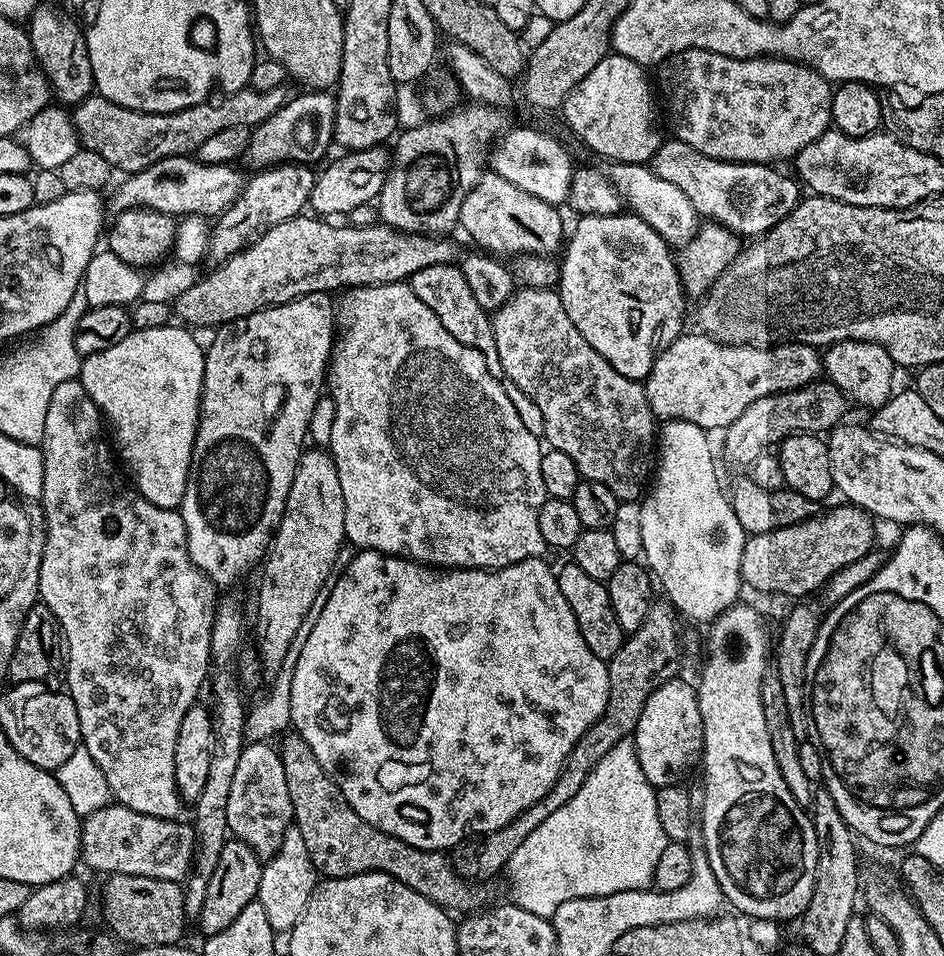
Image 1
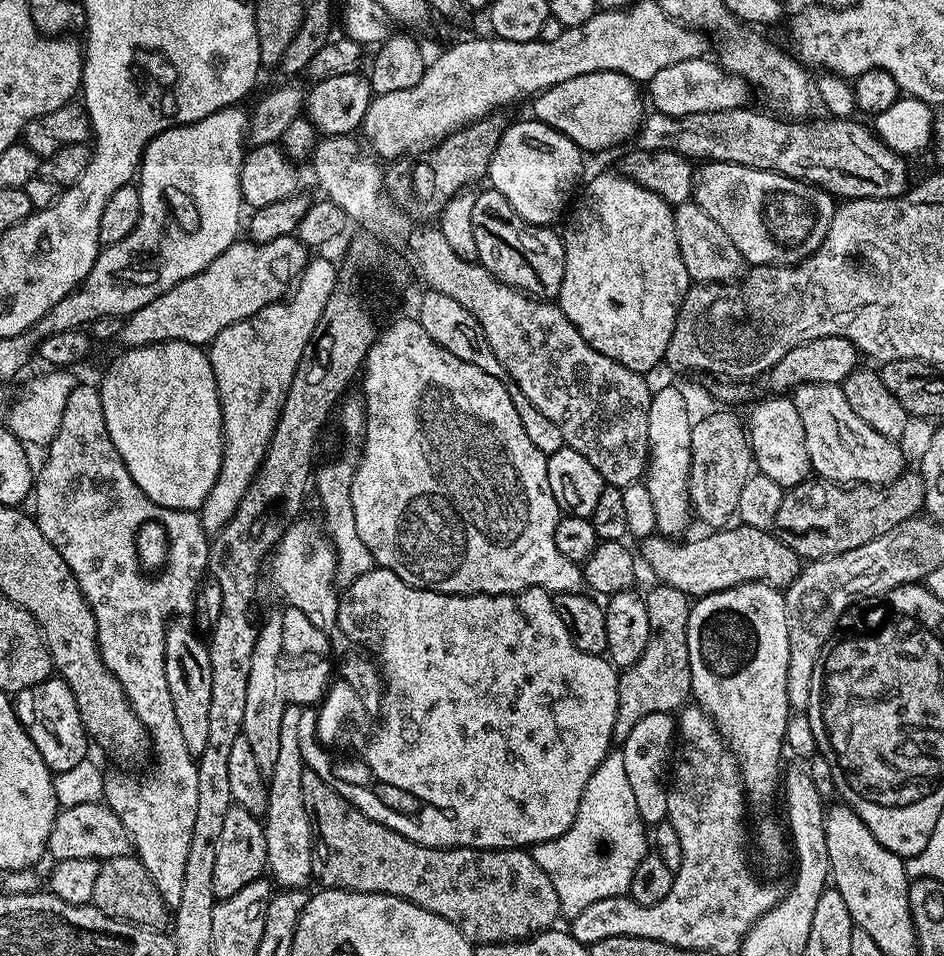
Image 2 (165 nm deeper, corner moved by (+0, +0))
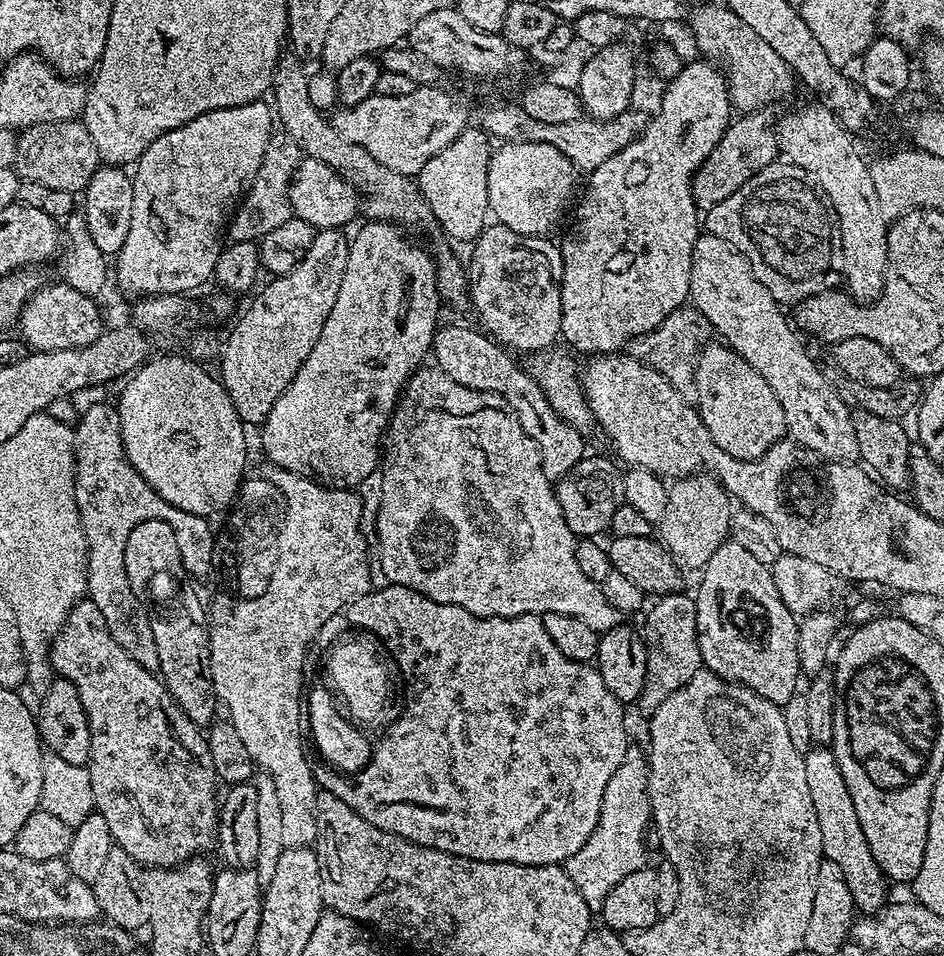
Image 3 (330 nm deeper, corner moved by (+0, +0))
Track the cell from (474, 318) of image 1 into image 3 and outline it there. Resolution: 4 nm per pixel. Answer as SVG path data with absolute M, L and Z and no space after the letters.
M448 324L445 328L443 325L437 327L430 352L433 357L436 355L435 367L454 378L454 382L470 386L470 390L493 392L508 403L518 422L522 422L522 430L526 430L526 434L530 434L538 446L542 458L542 474L546 474L548 480L560 480L576 463L584 459L585 437L556 413L546 394L542 394L542 386L538 386L538 382L534 382L534 378L530 378L528 371L521 365L519 368L508 357L511 355L491 336L480 330L475 332L464 324Z

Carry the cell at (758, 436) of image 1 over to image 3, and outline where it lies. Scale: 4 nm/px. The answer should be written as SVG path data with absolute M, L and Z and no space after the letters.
M683 476L669 487L666 514L662 514L662 522L658 525L658 539L681 569L703 569L714 550L718 550L718 546L729 539L733 511L733 498L712 476Z

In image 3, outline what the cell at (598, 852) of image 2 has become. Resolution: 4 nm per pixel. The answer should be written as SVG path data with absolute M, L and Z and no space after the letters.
M630 746L626 750L626 758L622 758L622 766L614 770L614 778L606 782L606 794L602 794L602 808L598 818L598 826L594 826L594 834L586 838L586 846L578 850L563 867L578 886L578 894L586 898L586 906L599 910L606 894L626 878L635 868L641 867L640 860L646 853L646 833L650 828L650 805L648 802L648 758L643 747Z

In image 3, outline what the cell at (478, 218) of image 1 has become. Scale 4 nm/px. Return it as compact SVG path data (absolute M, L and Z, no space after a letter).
M495 222L489 223L484 231L480 233L479 238L471 245L472 257L466 260L466 271L468 273L468 298L471 307L476 307L476 312L480 315L483 331L491 336L493 340L499 342L505 349L513 350L517 348L523 354L531 354L534 352L545 351L557 343L561 339L560 327L562 326L562 290L560 283L562 282L562 270L564 269L564 259L560 257L559 247L555 243L551 244L551 239L543 236L523 236L514 230L510 230L504 224Z

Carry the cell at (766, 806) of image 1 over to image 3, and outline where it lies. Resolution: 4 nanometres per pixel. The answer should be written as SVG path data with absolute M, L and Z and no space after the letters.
M729 538L718 546L718 550L714 550L714 554L702 569L702 575L704 575L704 577L700 580L700 589L694 592L694 599L696 601L698 650L700 651L703 667L707 669L707 671L713 672L715 676L721 676L724 680L729 680L732 684L741 684L750 690L754 690L762 698L766 698L770 702L781 706L786 702L790 702L790 698L797 695L798 692L796 683L802 680L800 663L798 662L798 620L797 617L793 616L792 611L782 602L782 598L778 594L778 586L774 586L771 567L762 562L758 562L758 558L754 558L754 554L749 554L742 546L738 546L738 542L734 542Z

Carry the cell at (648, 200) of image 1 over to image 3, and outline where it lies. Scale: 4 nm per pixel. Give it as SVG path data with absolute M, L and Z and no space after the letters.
M701 234L694 242L694 254L690 262L690 286L688 295L691 303L699 312L712 323L715 335L736 352L743 360L750 362L762 378L774 390L778 402L782 406L782 414L786 418L787 435L804 448L815 452L824 460L839 460L841 462L856 462L860 460L858 438L854 434L852 412L846 403L845 397L837 392L833 381L824 377L824 372L812 361L810 353L804 349L799 340L797 329L783 316L781 305L776 299L754 278L752 267L746 258L730 242L722 242L722 238Z

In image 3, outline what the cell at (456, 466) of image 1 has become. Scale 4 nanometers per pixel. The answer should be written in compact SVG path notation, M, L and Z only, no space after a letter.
M435 366L417 368L408 377L408 383L396 402L396 408L382 437L382 471L379 476L380 509L376 512L376 544L380 547L380 572L387 583L406 586L430 597L434 602L462 606L462 610L470 610L470 614L475 616L521 616L527 612L570 614L570 618L582 618L582 622L586 622L590 630L599 633L609 632L622 623L622 613L614 610L610 602L606 602L606 594L602 594L600 586L590 582L590 578L582 574L576 557L577 537L573 536L570 526L566 526L566 518L562 518L562 506L558 506L556 501L553 481L542 474L542 458L538 446L532 441L530 434L522 430L522 422L518 422L508 403L498 394L470 390L470 386L454 382L454 378Z

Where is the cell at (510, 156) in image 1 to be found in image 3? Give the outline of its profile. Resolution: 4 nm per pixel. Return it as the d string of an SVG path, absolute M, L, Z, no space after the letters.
M513 140L499 147L488 163L489 213L495 223L504 224L518 234L547 237L548 231L559 222L564 207L573 203L572 191L578 179L576 168L562 150L546 146L546 142Z

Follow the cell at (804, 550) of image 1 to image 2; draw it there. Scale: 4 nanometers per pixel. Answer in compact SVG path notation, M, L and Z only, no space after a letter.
M736 522L707 534L705 540L690 540L686 544L661 534L647 536L638 552L659 583L674 586L674 590L682 590L690 598L730 590L739 584L771 584L783 589L800 573L801 557L779 535L771 536L771 531Z

